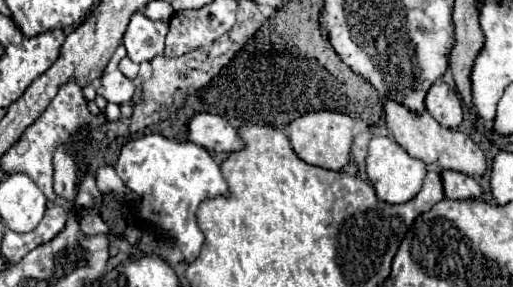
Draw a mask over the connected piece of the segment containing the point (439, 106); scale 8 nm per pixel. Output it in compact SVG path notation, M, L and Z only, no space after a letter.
M435 83L427 91L425 97L425 109L443 125L449 129L459 127L463 121L461 101L455 95L455 89L451 89L447 83Z

